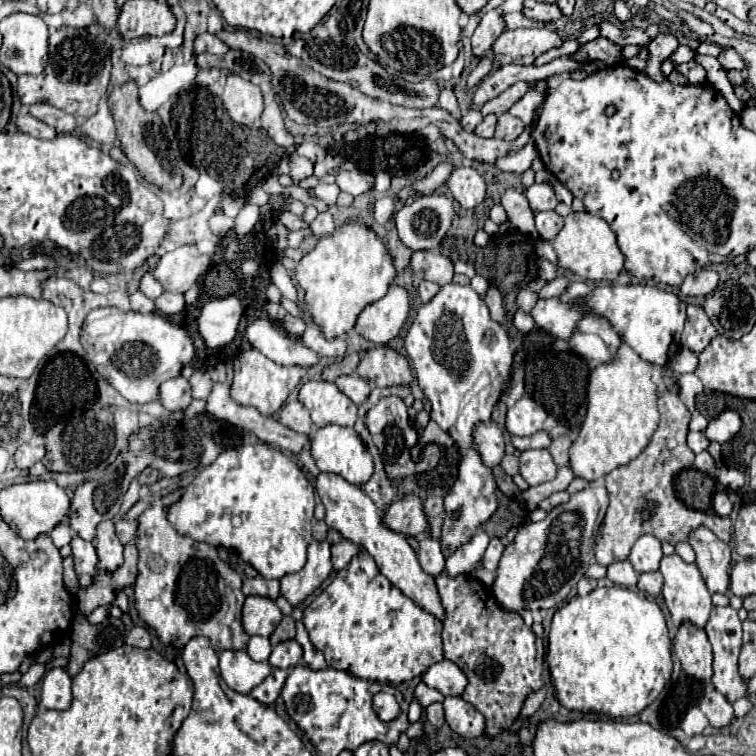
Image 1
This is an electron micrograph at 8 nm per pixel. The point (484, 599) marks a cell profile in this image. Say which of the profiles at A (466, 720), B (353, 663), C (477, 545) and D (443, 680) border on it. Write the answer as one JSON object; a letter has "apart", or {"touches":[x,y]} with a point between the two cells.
{"A":{"touches":[477,710]},"B":{"touches":[442,640]},"C":{"touches":[457,575]},"D":{"touches":[462,673]}}

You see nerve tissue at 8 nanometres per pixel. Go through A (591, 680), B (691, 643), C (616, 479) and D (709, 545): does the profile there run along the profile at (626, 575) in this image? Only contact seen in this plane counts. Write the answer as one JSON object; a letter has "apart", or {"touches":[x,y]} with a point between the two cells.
{"A":{"touches":[625,587]},"B":"apart","C":{"touches":[616,561]},"D":"apart"}

